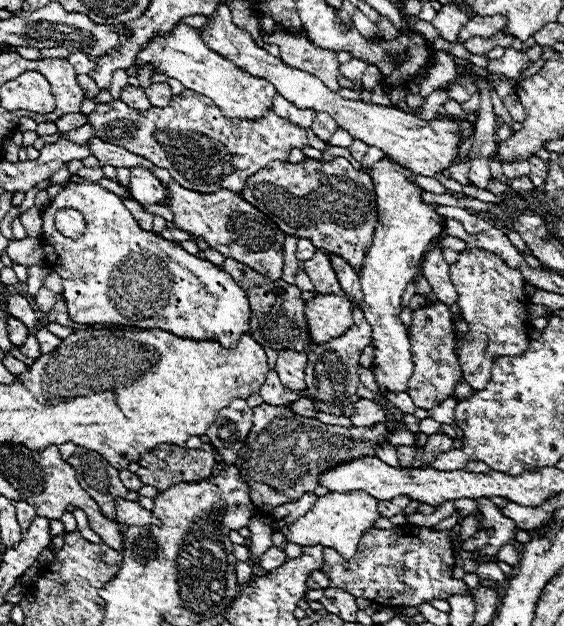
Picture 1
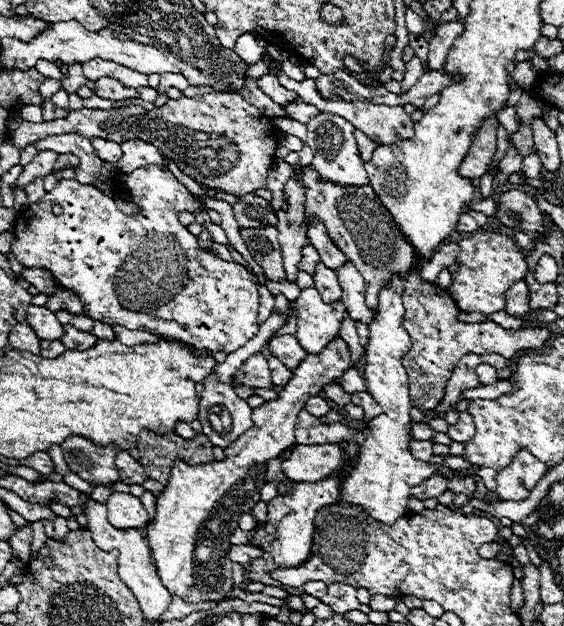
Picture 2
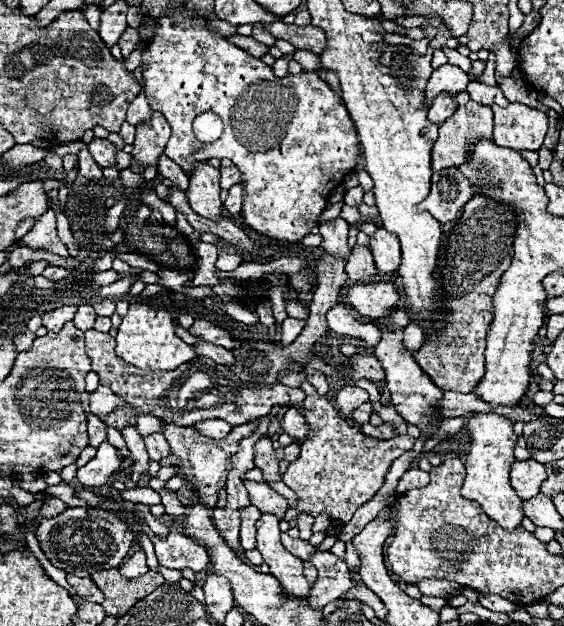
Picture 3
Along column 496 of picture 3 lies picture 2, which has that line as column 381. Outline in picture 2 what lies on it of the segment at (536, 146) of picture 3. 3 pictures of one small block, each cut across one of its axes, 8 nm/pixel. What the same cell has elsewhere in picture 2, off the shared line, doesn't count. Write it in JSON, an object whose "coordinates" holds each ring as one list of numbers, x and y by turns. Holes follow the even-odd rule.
{"coordinates":[[272,66,268,72,276,74,278,80,280,80,280,84,282,84,286,90,294,90,294,92,298,92,298,96,300,96,306,104,316,106,320,112,326,112,326,114,338,114,338,116,346,118,348,122,352,122,352,124,354,124,358,130,362,130,366,136,374,138,374,140,378,142,378,146,382,146,382,144,398,144,398,142,410,138,410,128,414,128,414,122,412,122,412,118,404,112,402,106,376,106,376,104,368,104,368,102,326,100,326,98,320,96,320,92,316,90,314,80,310,80,310,78,306,78,306,80,302,80,302,82,296,82,296,80,288,78,288,76,284,74,284,70,274,68,274,66]]}

